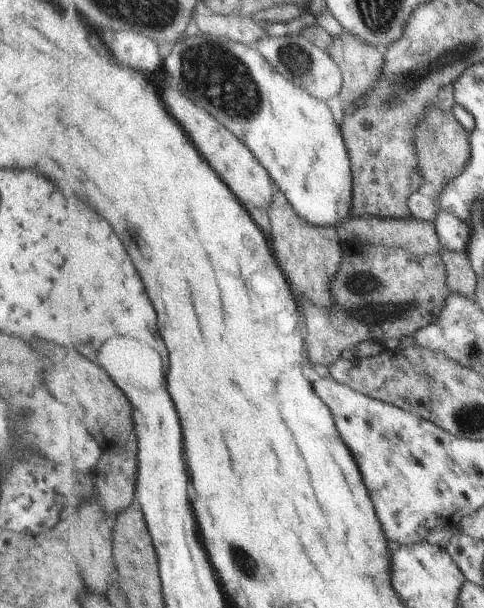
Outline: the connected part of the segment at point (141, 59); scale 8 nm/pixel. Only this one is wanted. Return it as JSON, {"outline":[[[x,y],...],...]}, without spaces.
{"outline":[[[103,32],[103,42],[111,48],[115,60],[123,66],[141,72],[155,72],[163,68],[159,45],[143,34],[133,32]]]}

